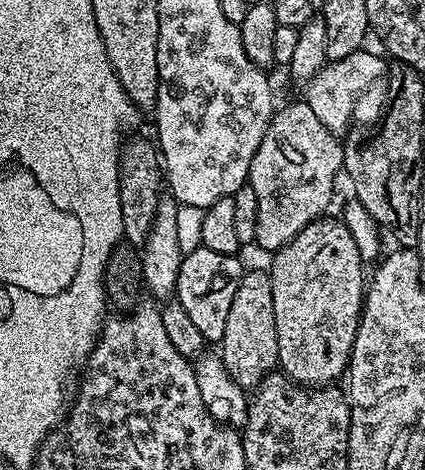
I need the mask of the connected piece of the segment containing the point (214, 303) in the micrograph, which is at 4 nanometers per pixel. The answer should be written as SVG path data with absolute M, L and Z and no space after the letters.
M200 247L186 254L180 263L174 296L178 298L181 307L189 315L190 322L201 331L207 343L222 342L225 335L229 306L233 303L233 295L237 295L237 283L241 283L245 272L245 266L239 259L233 253L209 251Z

